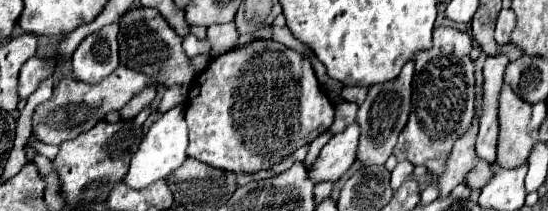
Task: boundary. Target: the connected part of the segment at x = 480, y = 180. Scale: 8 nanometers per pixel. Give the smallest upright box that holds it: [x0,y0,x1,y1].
[465,159,493,189]

